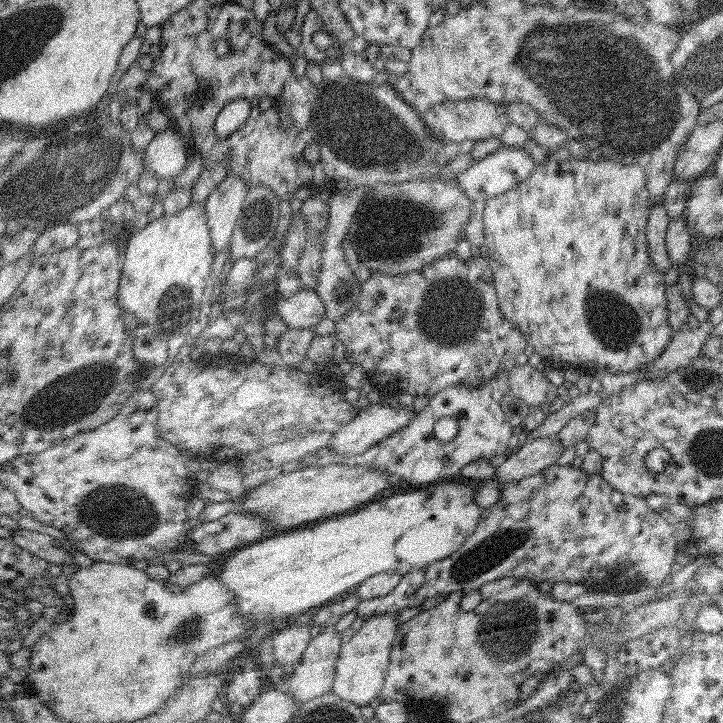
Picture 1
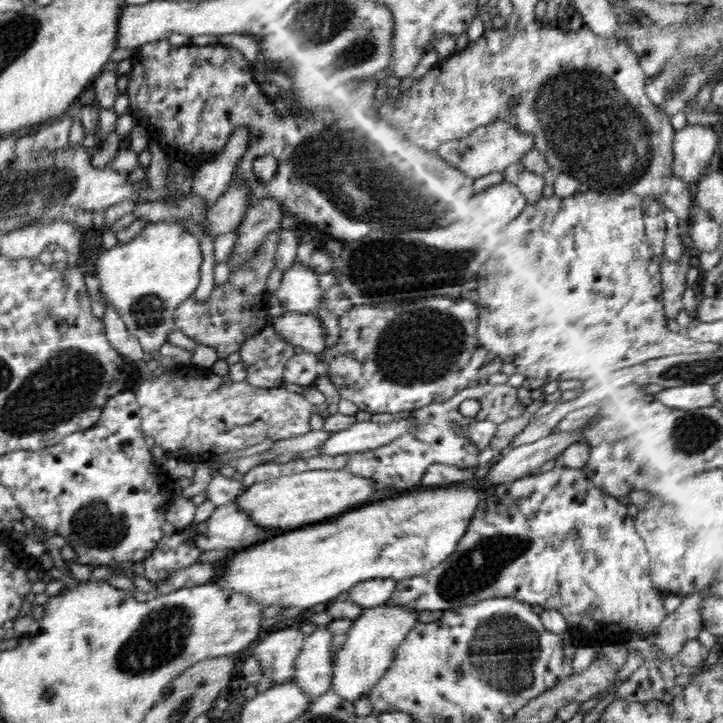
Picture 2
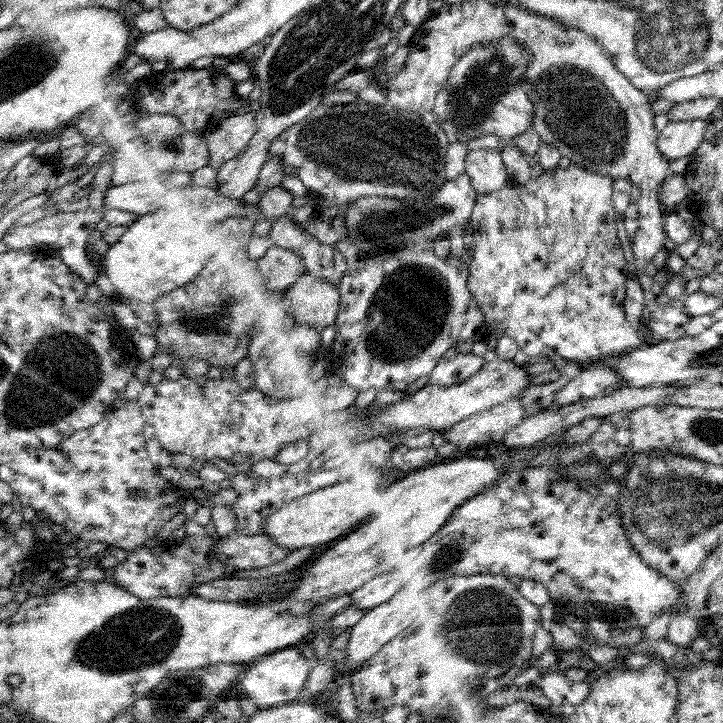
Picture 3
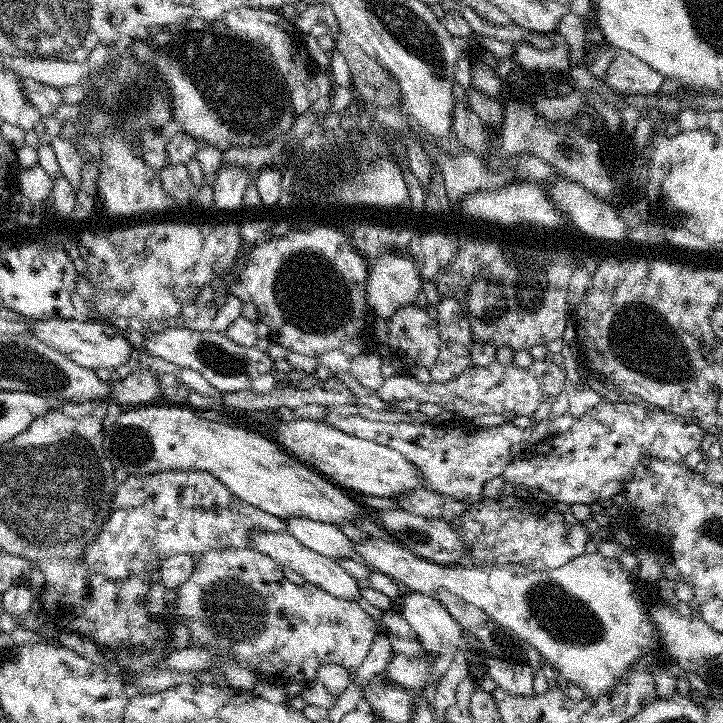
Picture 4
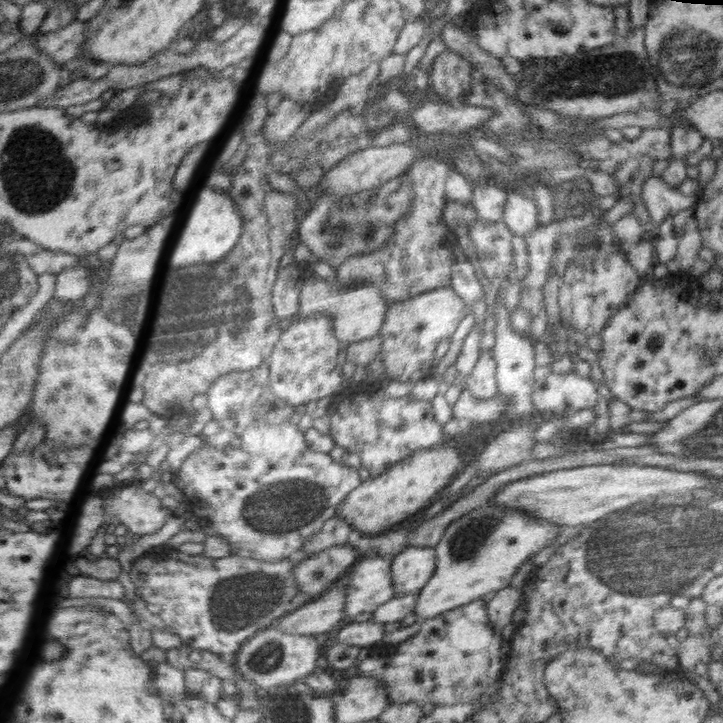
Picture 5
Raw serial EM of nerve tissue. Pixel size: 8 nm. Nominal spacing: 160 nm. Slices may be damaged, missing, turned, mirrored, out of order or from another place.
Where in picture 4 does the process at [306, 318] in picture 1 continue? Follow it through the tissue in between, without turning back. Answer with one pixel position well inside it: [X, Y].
[388, 282]

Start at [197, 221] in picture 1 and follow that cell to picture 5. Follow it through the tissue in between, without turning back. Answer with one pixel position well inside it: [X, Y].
[197, 225]

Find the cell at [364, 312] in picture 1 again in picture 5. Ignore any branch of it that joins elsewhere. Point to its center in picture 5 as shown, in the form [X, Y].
[414, 330]

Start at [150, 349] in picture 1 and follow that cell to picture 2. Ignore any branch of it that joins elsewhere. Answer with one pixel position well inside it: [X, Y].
[125, 343]

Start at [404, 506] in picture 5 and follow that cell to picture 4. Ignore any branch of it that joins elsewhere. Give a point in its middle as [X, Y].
[372, 469]

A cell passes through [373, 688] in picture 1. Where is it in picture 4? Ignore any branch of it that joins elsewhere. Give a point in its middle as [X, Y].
[289, 552]

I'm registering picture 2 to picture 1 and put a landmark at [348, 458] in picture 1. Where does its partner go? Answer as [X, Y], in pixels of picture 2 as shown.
[303, 469]

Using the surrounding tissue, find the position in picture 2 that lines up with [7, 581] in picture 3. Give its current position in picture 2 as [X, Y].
[32, 591]

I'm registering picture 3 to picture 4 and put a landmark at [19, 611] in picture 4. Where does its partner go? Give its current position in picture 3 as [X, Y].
[675, 638]

